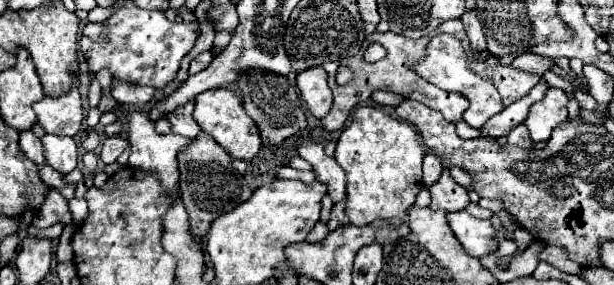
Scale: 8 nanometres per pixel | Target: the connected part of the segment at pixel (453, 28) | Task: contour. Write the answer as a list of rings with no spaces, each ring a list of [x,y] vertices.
[[[455,19],[455,21],[445,21],[445,23],[441,23],[439,27],[437,27],[437,31],[435,33],[455,33],[459,39],[461,39],[464,47],[470,47],[469,45],[469,37],[465,35],[465,29],[463,29],[463,23],[459,21],[459,19]]]

